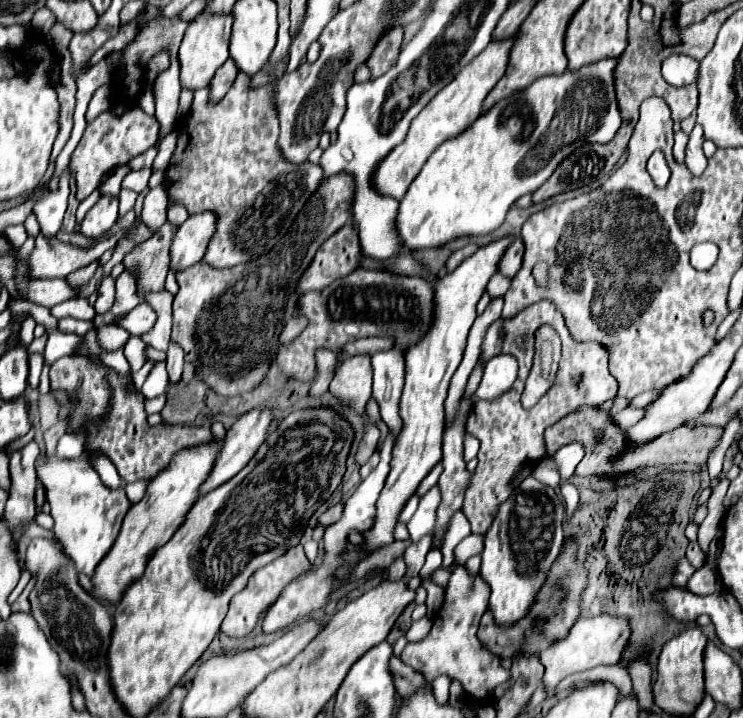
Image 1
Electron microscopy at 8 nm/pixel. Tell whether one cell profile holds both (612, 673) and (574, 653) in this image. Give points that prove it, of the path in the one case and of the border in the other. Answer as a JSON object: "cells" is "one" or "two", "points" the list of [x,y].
{"cells":"two","points":[[553,697],[555,694],[556,687],[563,680],[570,680],[570,678],[573,677],[573,675],[591,670],[598,666],[617,664]]}

